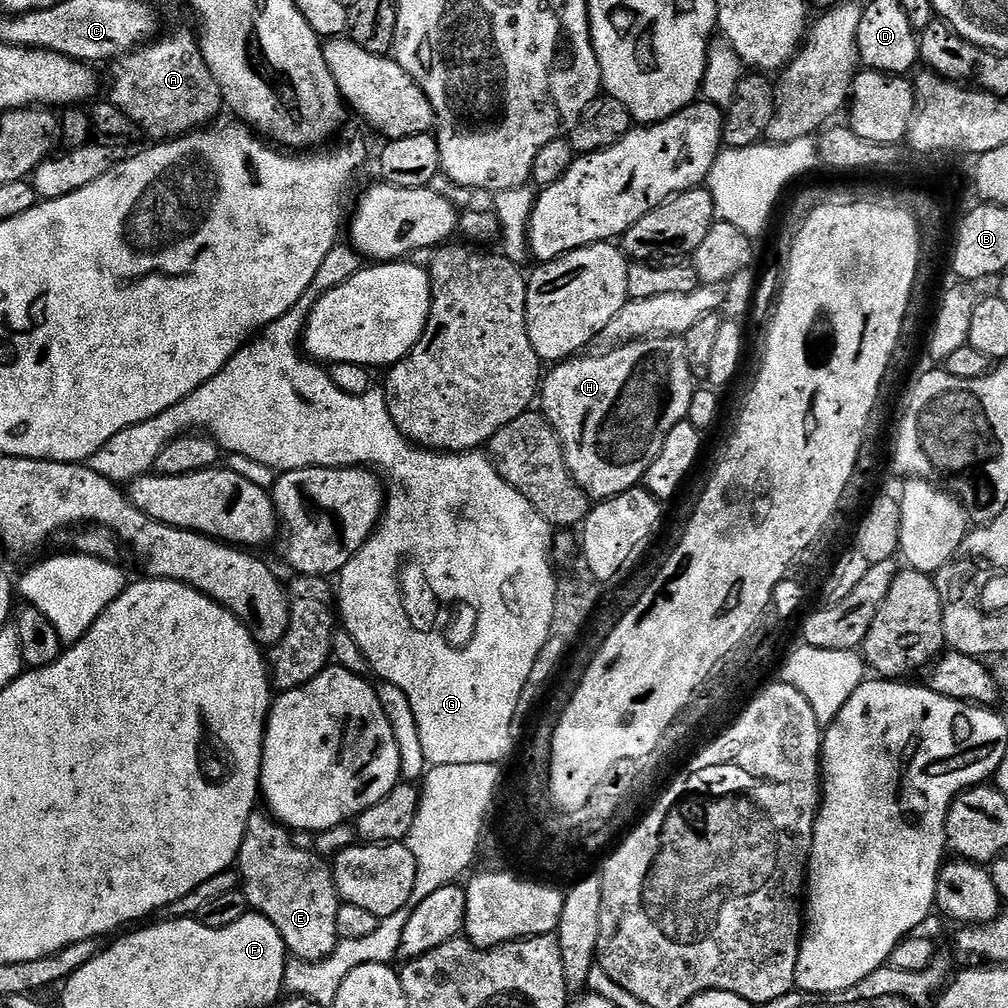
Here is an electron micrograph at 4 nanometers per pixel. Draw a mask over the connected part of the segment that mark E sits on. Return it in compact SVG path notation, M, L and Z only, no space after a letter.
M263 811L253 812L250 822L246 822L246 834L238 857L238 871L248 907L274 922L285 949L295 959L325 960L341 941L338 912L342 901L329 861L317 856L315 851L299 848L292 841L293 833Z

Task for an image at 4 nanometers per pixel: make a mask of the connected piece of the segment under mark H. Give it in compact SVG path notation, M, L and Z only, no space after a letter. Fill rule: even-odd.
M650 336L646 340L630 340L626 344L609 347L601 356L581 355L557 363L552 373L543 377L538 393L543 415L548 417L564 447L564 457L577 484L593 501L608 500L643 481L646 470L666 434L688 419L690 398L698 387L692 375L686 346L679 336Z

